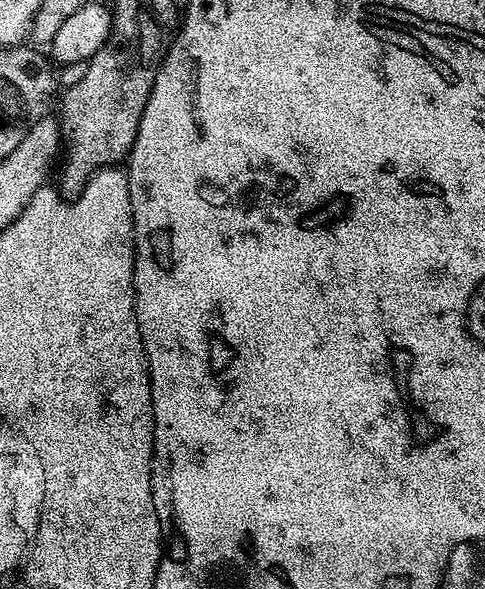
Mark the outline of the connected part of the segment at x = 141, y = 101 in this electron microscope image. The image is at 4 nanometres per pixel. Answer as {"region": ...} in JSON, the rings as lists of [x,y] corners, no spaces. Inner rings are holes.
{"region":[[[101,50],[83,67],[84,75],[64,94],[58,121],[62,139],[64,175],[58,189],[64,196],[79,196],[84,184],[98,170],[123,163],[132,153],[140,127],[140,111],[148,103],[149,86],[137,88],[122,80],[108,82],[110,56]],[[124,106],[128,110],[124,110]]]}

